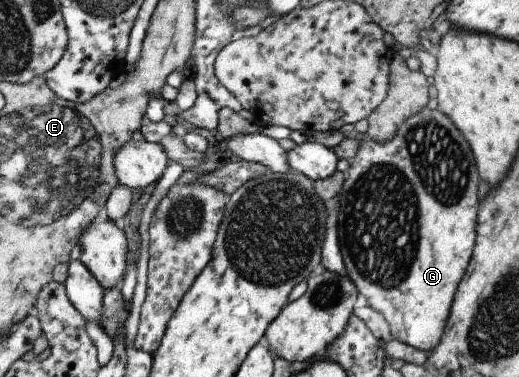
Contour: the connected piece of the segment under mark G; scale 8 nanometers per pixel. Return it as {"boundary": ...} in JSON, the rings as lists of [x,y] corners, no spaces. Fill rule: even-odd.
{"boundary":[[[427,107],[404,120],[392,140],[376,144],[365,137],[359,144],[356,156],[343,174],[338,195],[336,235],[342,264],[348,279],[357,293],[365,298],[367,306],[384,317],[391,338],[428,354],[441,340],[452,296],[464,276],[474,246],[478,204],[478,174],[474,158],[466,140],[452,122],[438,110]],[[380,244],[388,244],[388,252],[384,252]]]}

